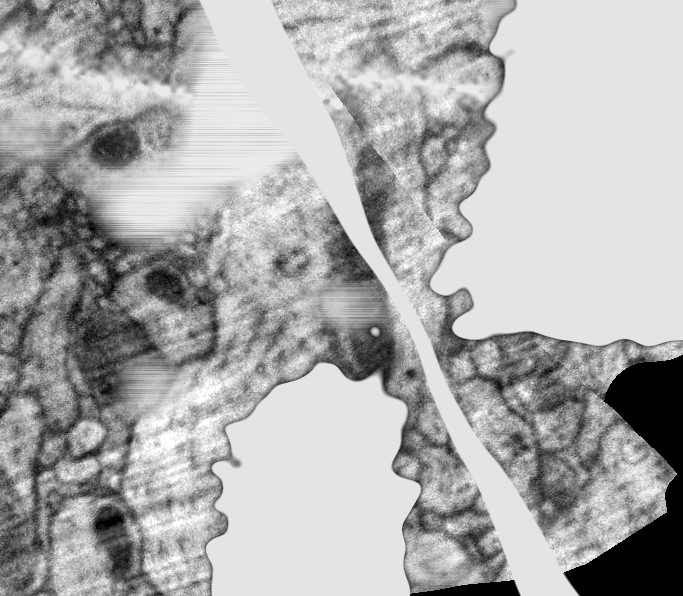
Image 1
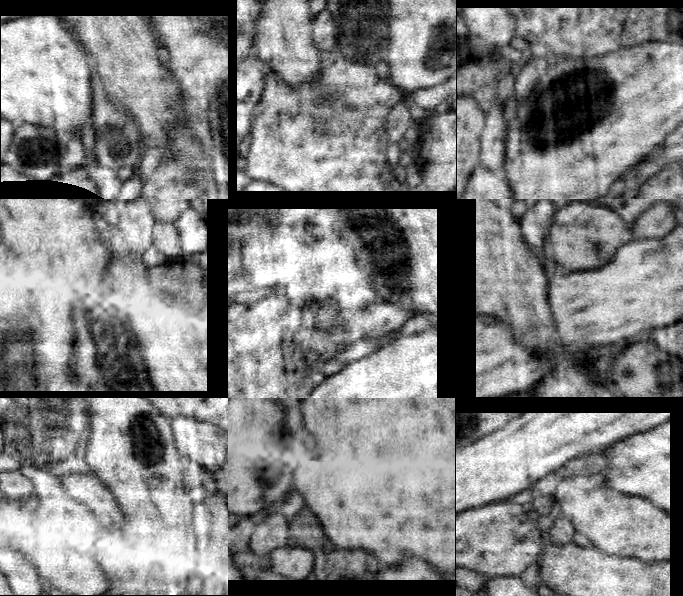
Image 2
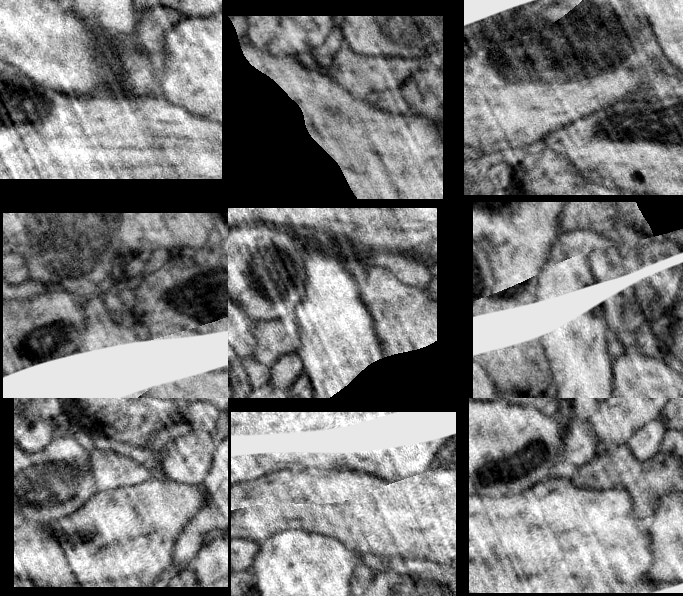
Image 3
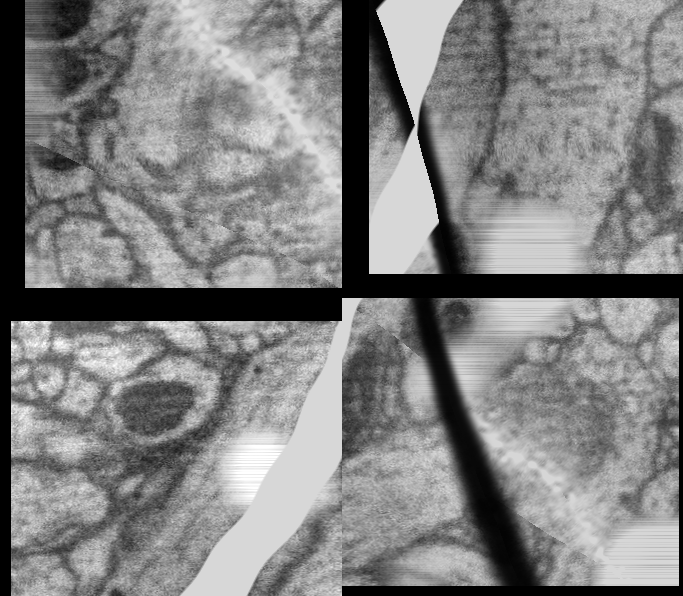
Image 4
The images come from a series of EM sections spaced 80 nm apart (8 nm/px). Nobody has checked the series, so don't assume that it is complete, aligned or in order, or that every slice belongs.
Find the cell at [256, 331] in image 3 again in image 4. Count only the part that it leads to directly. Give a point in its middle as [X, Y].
[83, 393]

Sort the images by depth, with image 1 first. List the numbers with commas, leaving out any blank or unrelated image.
1, 2, 3, 4

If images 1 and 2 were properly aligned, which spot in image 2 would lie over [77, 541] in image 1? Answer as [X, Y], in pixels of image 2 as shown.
[230, 474]

